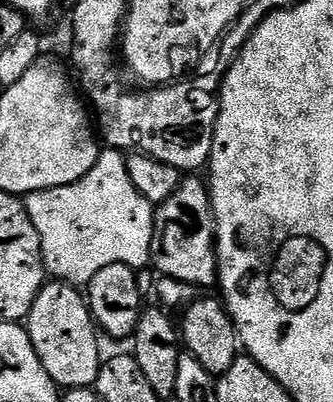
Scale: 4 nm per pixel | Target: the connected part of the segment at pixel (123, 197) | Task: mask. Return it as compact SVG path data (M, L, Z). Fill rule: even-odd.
M106 147L104 150L98 151L95 166L91 166L91 170L87 170L87 174L83 174L83 178L79 178L79 182L71 182L67 186L55 186L47 190L31 192L28 196L24 197L23 203L27 214L39 234L41 257L45 263L46 273L54 281L74 286L87 286L91 282L91 278L95 278L95 274L99 274L99 270L103 270L103 266L122 264L123 266L131 266L138 270L144 270L145 267L147 269L150 267L153 259L153 213L155 208L154 205L147 202L147 198L143 198L143 194L139 194L139 190L135 190L135 182L131 182L131 174L127 174L125 157L126 153L116 148Z

